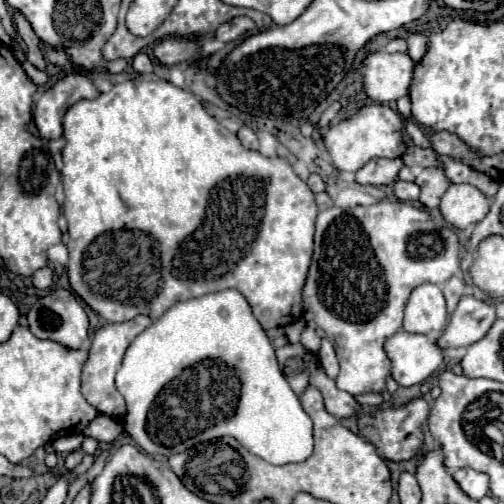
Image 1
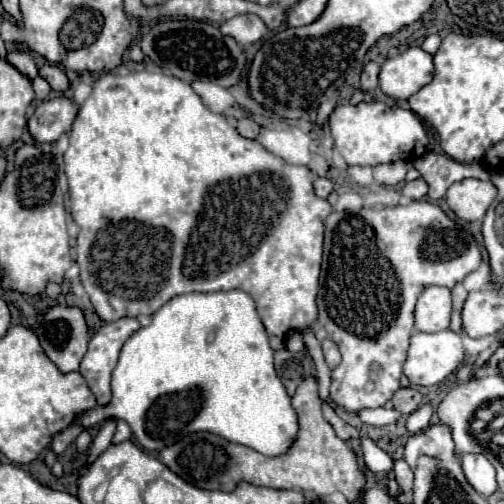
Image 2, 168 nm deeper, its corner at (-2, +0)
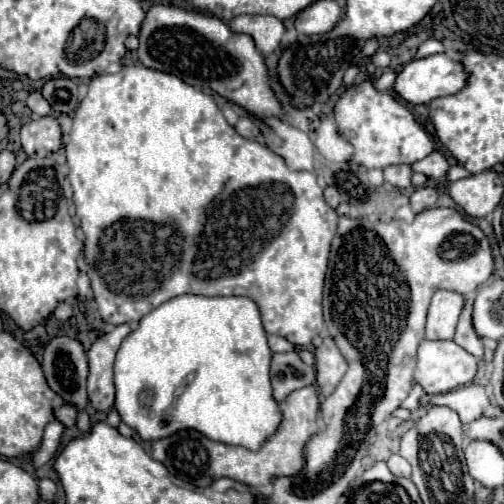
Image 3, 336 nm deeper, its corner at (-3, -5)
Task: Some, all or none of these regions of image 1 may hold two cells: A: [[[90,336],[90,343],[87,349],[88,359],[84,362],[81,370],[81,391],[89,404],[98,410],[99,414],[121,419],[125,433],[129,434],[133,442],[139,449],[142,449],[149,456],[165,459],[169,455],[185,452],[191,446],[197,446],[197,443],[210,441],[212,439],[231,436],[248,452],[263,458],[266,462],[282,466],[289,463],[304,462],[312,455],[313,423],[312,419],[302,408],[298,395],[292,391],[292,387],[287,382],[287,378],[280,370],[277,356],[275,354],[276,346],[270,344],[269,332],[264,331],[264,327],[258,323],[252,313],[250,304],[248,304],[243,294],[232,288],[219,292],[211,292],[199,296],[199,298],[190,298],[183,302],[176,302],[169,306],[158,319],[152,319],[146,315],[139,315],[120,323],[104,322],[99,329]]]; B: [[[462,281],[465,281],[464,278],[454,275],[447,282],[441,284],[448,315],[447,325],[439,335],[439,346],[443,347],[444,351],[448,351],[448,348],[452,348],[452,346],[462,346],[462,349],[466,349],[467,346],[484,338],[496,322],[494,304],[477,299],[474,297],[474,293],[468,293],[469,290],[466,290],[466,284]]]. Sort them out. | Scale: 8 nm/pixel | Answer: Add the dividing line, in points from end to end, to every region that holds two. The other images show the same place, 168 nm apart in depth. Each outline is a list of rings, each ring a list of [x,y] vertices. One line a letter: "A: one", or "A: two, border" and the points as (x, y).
A: two, border (153, 322), (127, 346), (115, 371), (114, 384), (125, 402), (122, 419)
B: two, border (468, 293), (465, 293), (457, 301), (453, 312), (448, 316)

